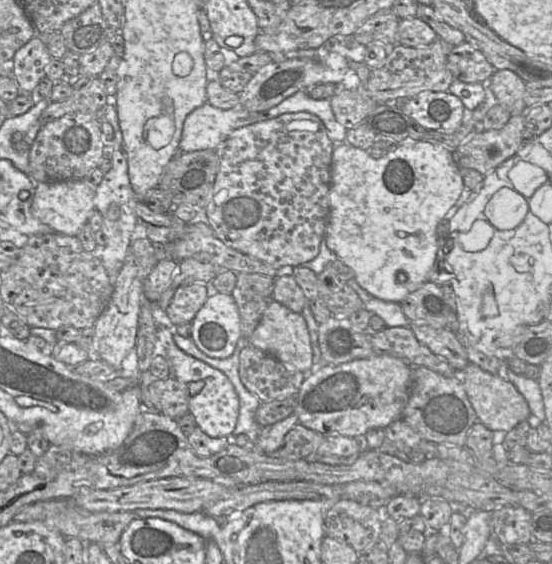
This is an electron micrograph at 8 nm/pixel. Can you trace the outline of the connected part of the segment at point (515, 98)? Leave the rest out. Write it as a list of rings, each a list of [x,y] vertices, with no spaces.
[[[502,69],[495,70],[491,76],[491,89],[498,101],[512,116],[524,115],[525,82],[515,72]]]

